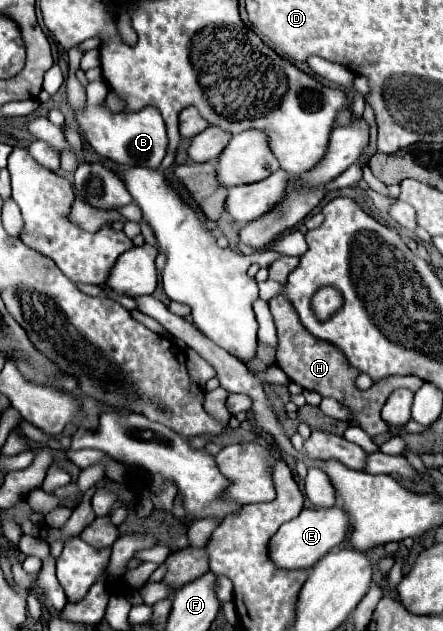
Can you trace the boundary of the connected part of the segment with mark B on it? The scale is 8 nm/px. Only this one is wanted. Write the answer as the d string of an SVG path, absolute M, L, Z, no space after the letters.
M90 82L86 86L86 106L74 112L82 138L90 146L94 146L100 156L106 156L112 162L158 168L168 148L166 124L160 112L152 106L146 106L138 112L110 112L104 104L106 92L108 92L106 82Z

